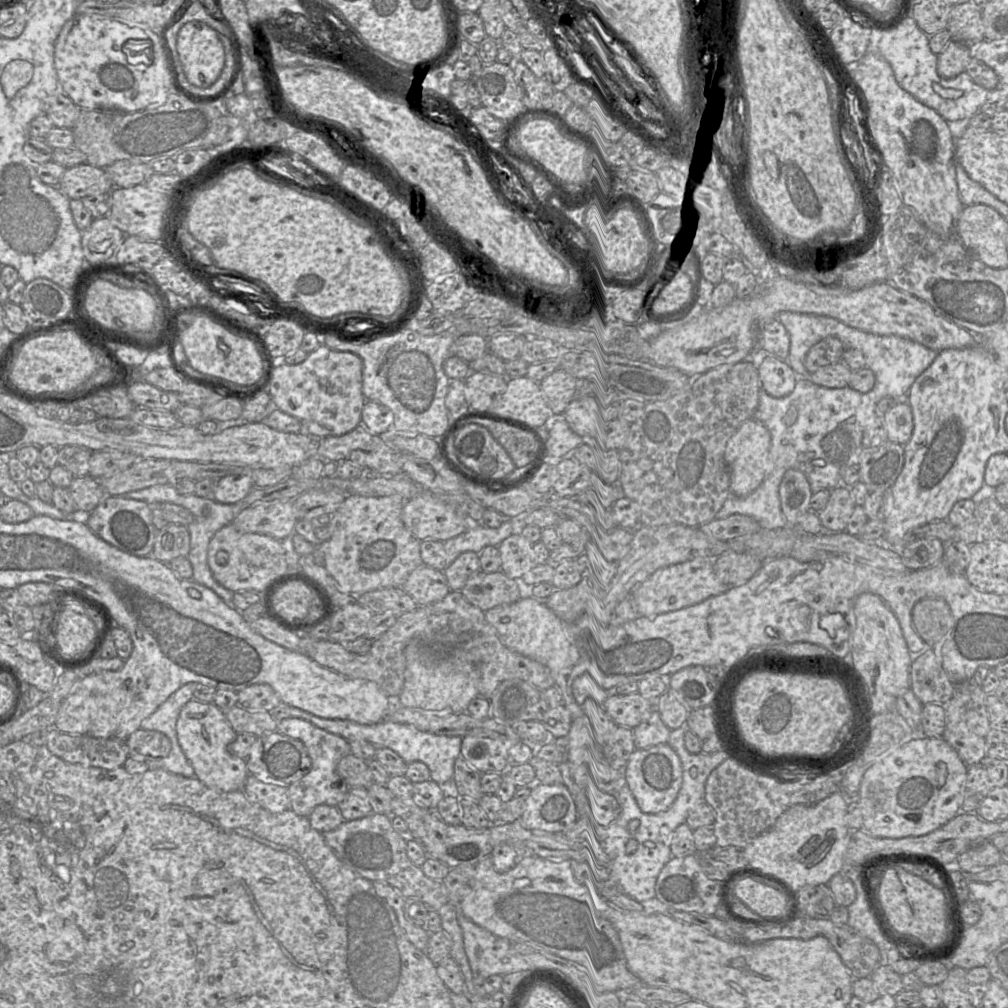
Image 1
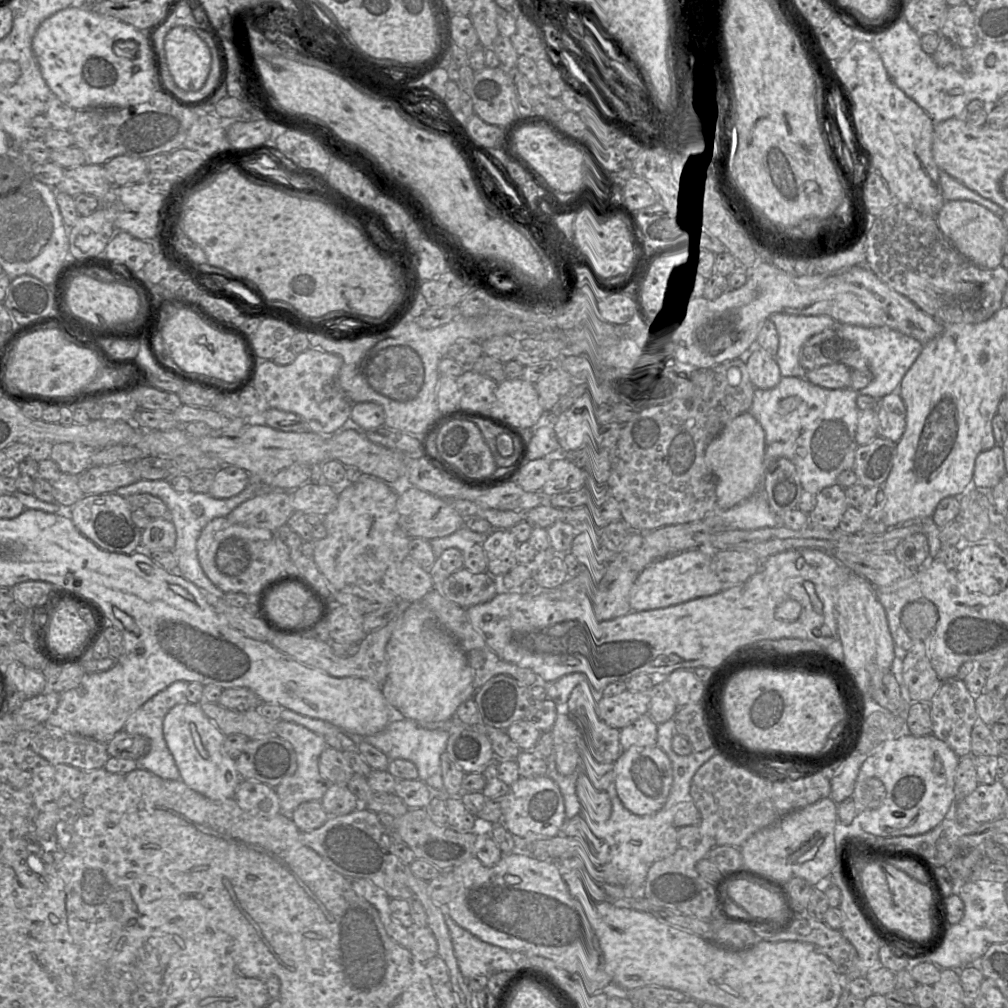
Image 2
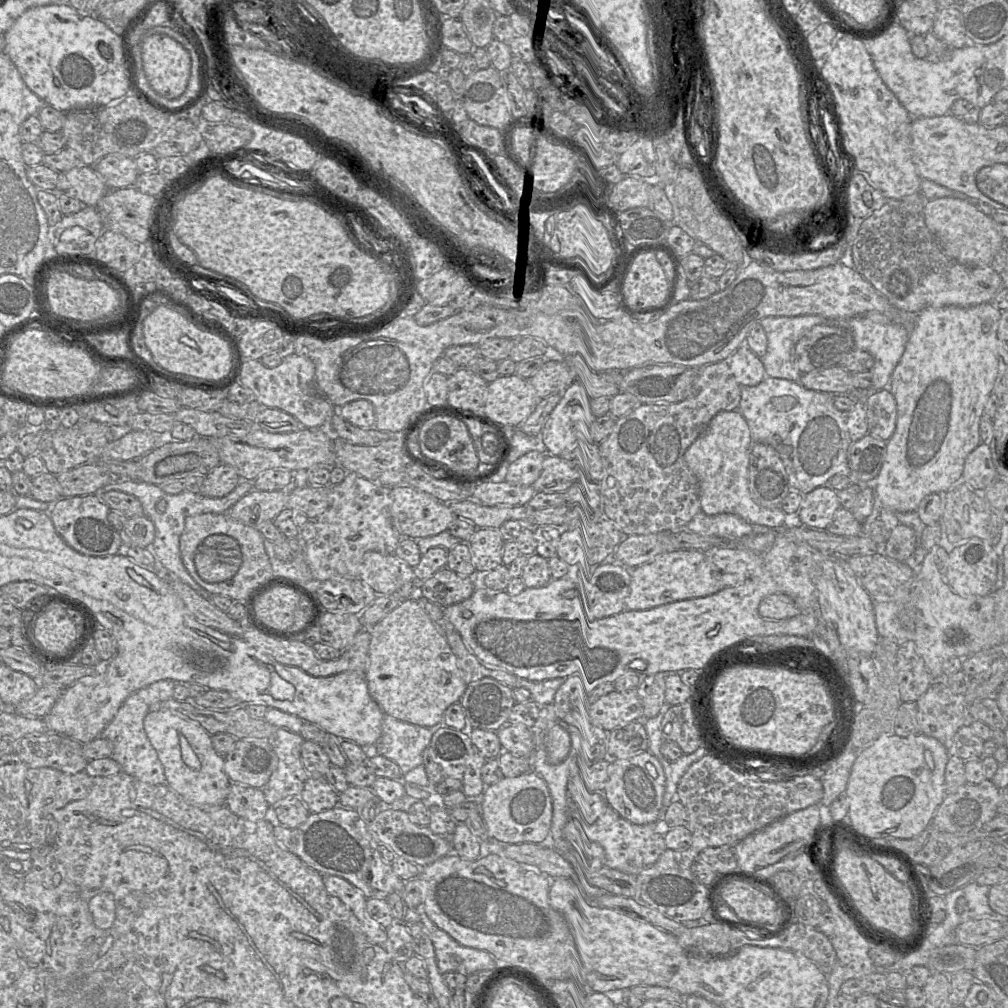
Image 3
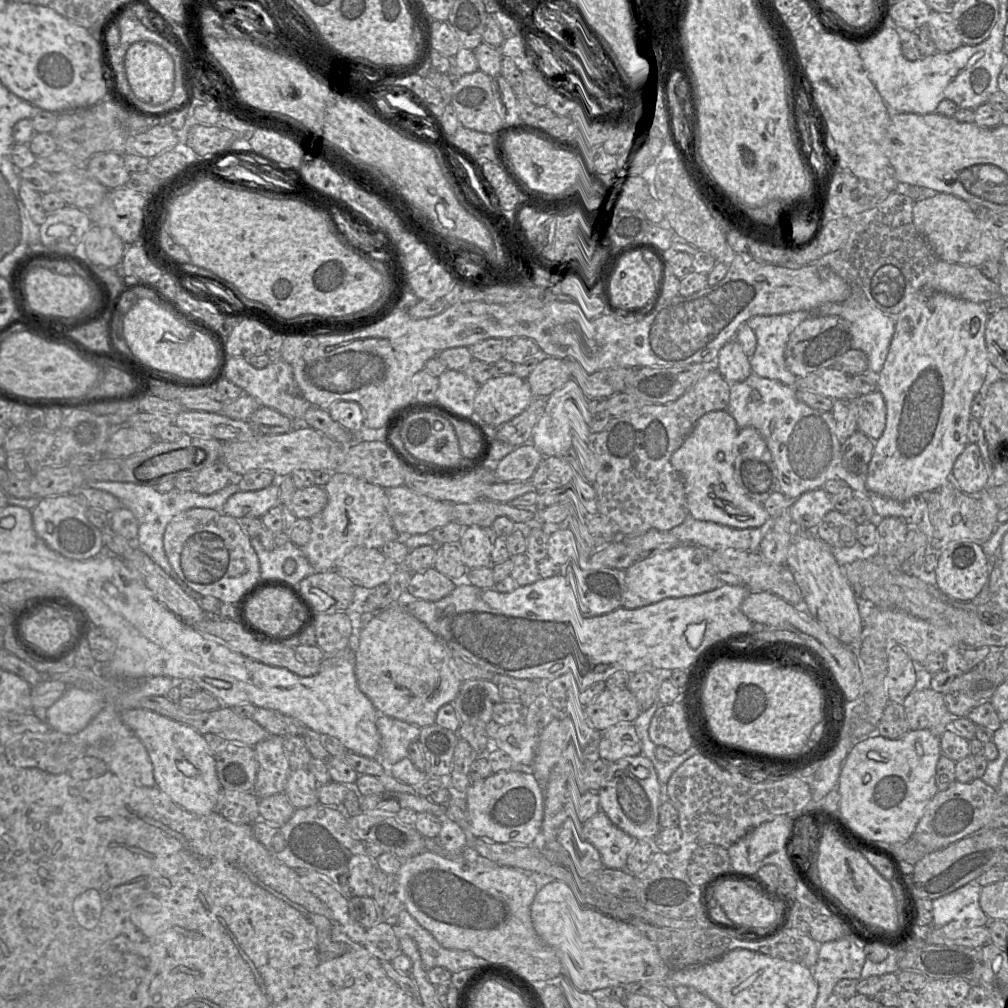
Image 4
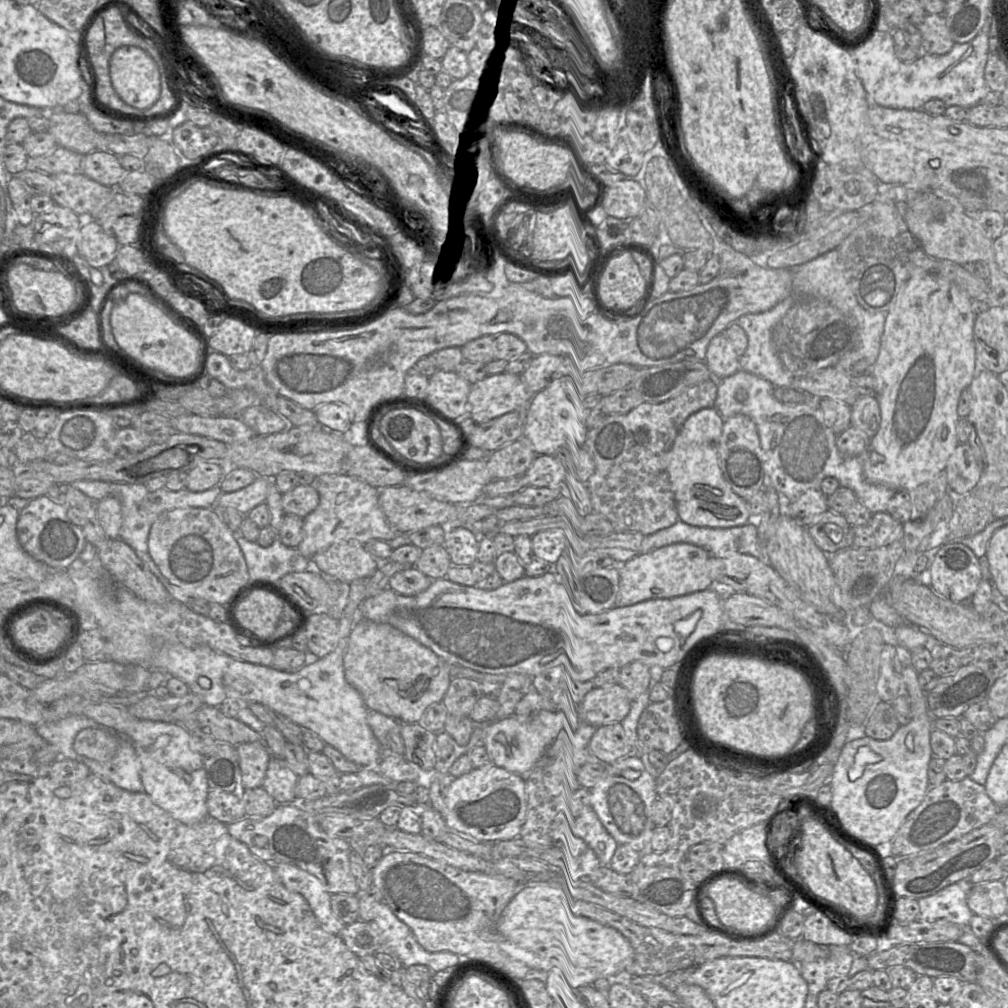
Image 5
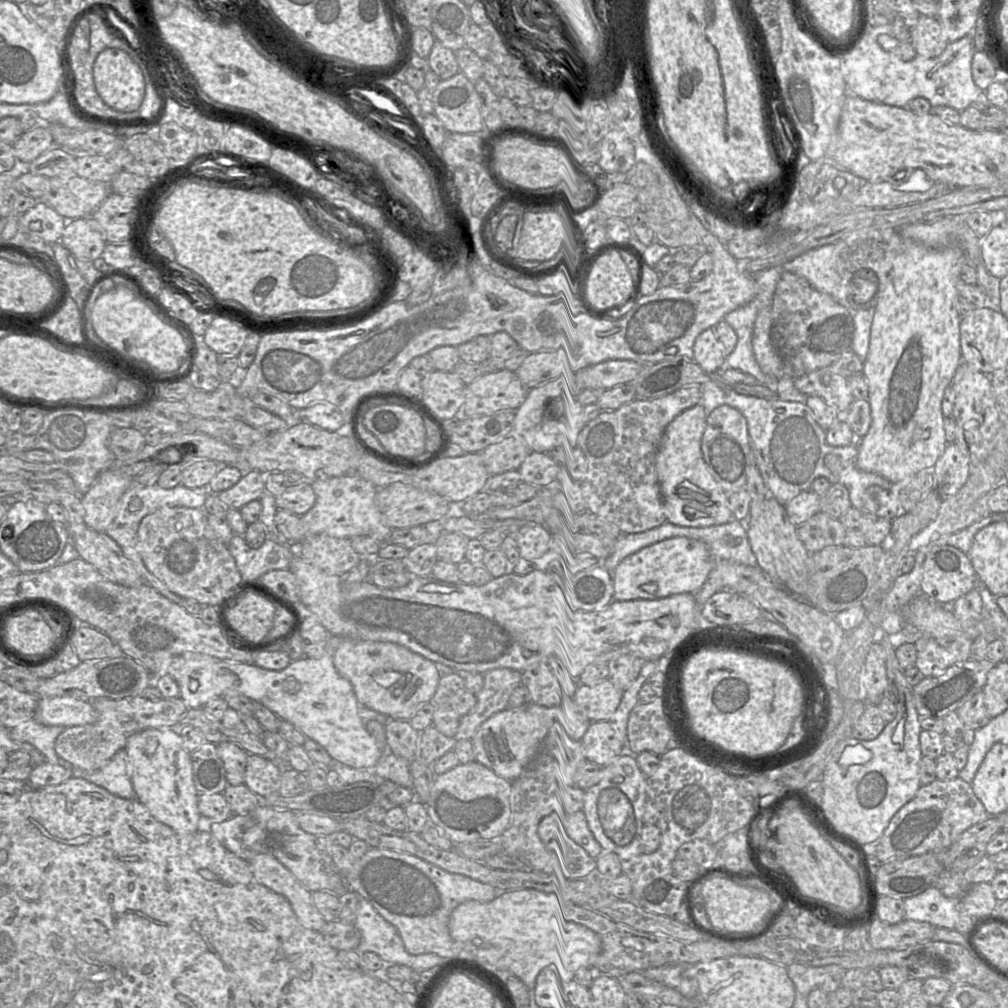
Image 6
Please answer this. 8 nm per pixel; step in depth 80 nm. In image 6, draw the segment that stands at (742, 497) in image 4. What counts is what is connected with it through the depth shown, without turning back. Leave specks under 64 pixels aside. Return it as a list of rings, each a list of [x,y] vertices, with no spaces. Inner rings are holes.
[[[695,405],[666,427],[656,455],[656,472],[667,522],[684,527],[709,527],[734,521],[728,493],[715,481],[704,461],[701,442],[709,413]]]

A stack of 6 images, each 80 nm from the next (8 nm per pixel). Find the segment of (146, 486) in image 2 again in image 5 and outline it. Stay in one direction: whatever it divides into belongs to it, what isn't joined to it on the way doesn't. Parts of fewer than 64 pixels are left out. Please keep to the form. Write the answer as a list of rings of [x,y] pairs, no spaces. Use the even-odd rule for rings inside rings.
[[[79,480],[71,484],[94,501],[106,497],[116,497],[122,505],[122,526],[119,538],[128,544],[142,560],[142,562],[160,579],[163,578],[157,565],[152,560],[148,550],[148,537],[155,520],[163,512],[179,508],[213,508],[222,491],[219,486],[201,492],[194,492],[188,488],[171,491],[165,488],[150,492],[144,484],[111,483],[105,481]]]

